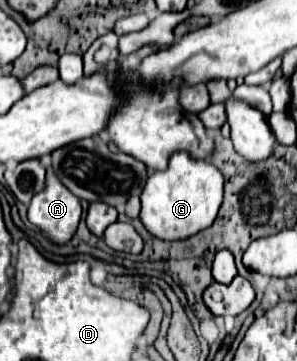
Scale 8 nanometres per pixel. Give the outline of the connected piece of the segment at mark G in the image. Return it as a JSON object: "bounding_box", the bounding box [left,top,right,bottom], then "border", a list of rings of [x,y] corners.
{"bounding_box":[140,152,224,240],"border":[[[172,152],[168,168],[148,176],[142,190],[140,220],[156,238],[182,240],[208,228],[222,204],[224,176],[214,164],[202,158],[192,158],[188,152]]]}

